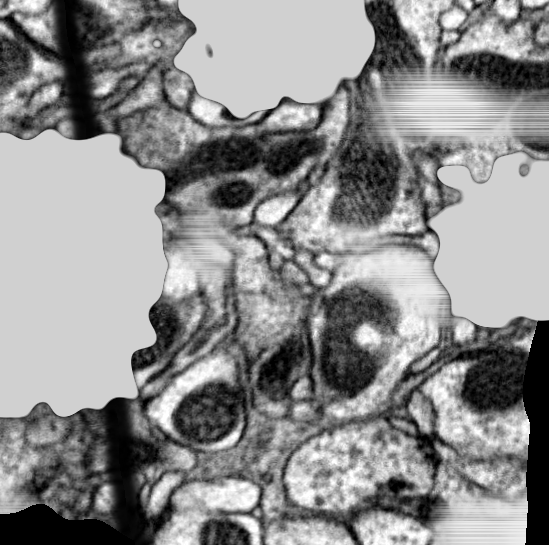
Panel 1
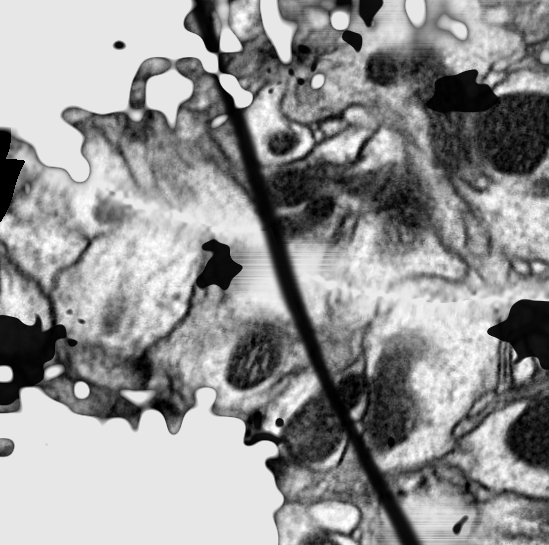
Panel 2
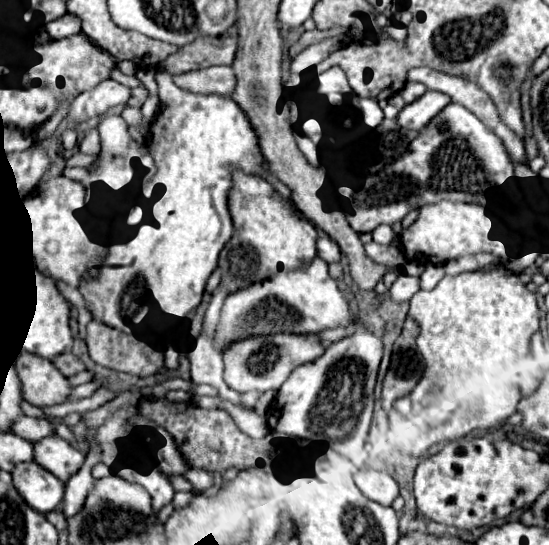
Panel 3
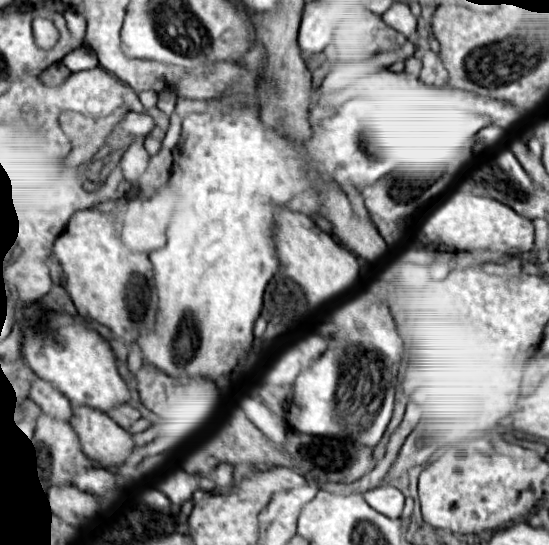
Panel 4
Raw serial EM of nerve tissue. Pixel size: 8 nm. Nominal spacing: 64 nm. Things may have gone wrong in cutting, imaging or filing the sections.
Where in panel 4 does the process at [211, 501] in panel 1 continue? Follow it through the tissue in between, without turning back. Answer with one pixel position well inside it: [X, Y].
[388, 501]

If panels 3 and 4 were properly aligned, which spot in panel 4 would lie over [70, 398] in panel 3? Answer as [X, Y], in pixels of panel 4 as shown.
[125, 447]

